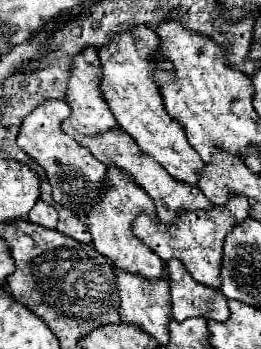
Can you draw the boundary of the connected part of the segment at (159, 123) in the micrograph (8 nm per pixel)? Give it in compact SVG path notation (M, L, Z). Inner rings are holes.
M136 24L130 30L116 34L108 44L98 50L102 76L100 76L100 90L104 100L108 102L118 126L128 132L140 150L152 156L158 164L162 164L174 178L196 184L196 178L202 170L202 158L198 158L196 150L188 144L184 128L170 118L164 110L164 102L160 96L158 86L154 84L154 66L152 54L158 48L156 32L146 24Z

